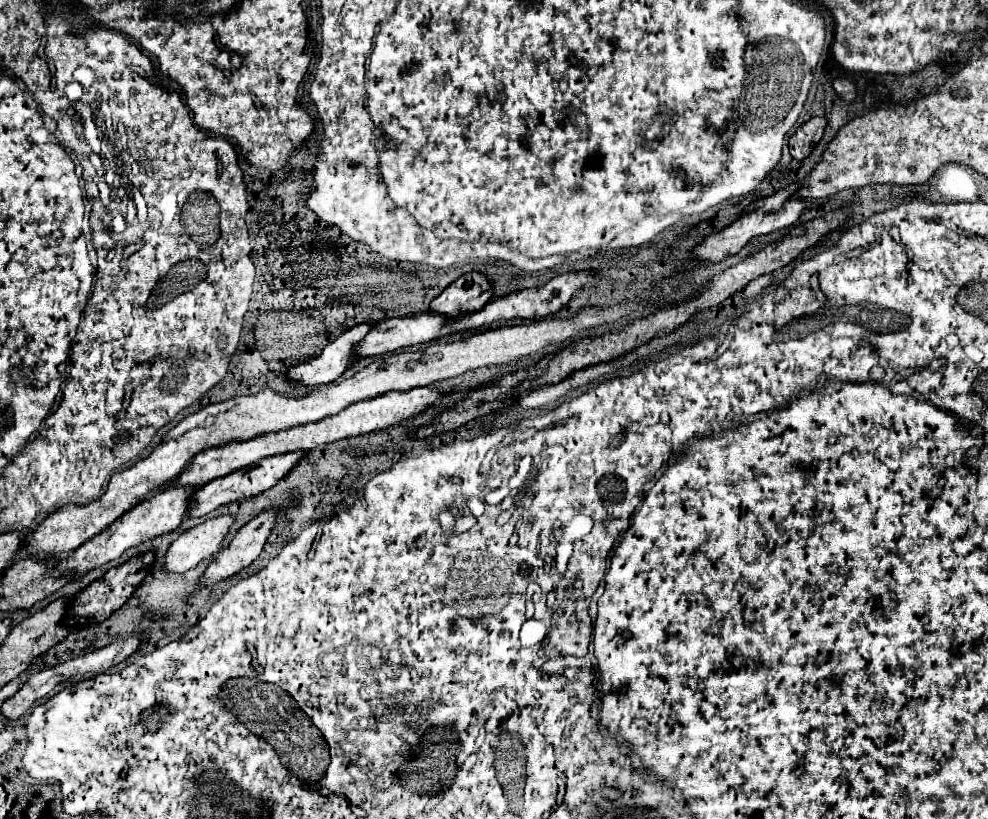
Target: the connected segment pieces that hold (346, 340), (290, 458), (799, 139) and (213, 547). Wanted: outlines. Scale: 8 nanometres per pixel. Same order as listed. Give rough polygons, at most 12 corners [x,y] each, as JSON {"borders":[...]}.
{"borders":[[[376,321],[342,331],[308,363],[288,369],[302,385],[328,385],[354,363],[350,349]],[[284,453],[214,479],[192,495],[190,517],[276,485],[298,457]],[[812,117],[790,139],[790,155],[806,159],[822,139],[824,117]],[[220,515],[184,531],[166,569],[184,573],[214,557],[234,523]]]}

